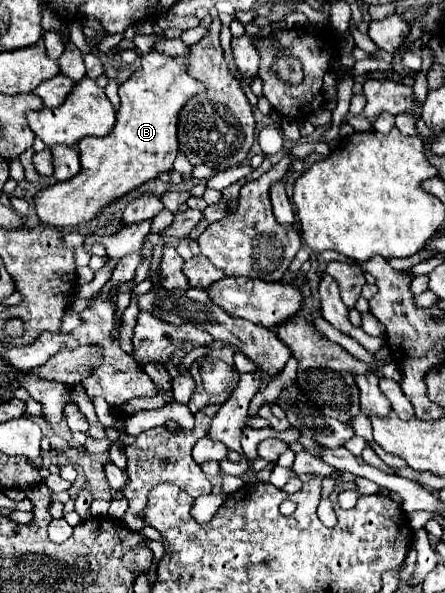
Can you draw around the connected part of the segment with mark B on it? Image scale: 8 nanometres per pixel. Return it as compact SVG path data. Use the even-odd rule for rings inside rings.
M155 49L143 55L141 63L141 71L119 89L121 109L113 131L101 139L83 137L83 141L79 141L81 171L73 179L49 185L35 195L35 213L41 223L53 227L77 227L89 223L109 203L173 169L173 161L179 153L179 109L189 97L203 91L203 83L189 77L175 57Z

